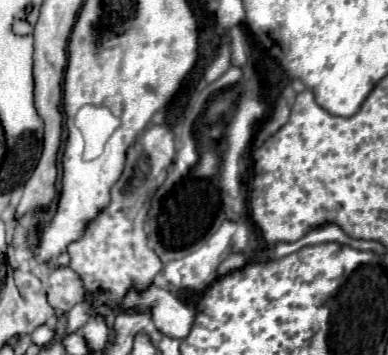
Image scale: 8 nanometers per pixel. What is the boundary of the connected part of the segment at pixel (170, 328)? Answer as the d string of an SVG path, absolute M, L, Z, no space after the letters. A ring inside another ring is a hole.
M150 285L142 293L130 291L126 299L122 299L122 307L136 307L138 311L150 307L156 329L174 339L184 339L194 323L194 309L156 285Z

